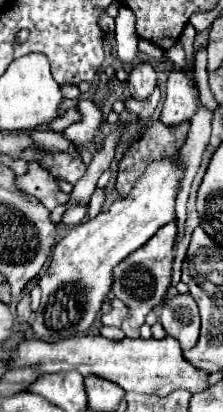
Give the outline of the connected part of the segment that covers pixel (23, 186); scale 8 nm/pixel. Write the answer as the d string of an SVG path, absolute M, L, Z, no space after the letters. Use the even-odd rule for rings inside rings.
M29 162L29 172L25 176L17 176L17 188L39 198L47 210L53 210L59 202L69 202L69 194L59 190L55 176L45 172L37 162Z

